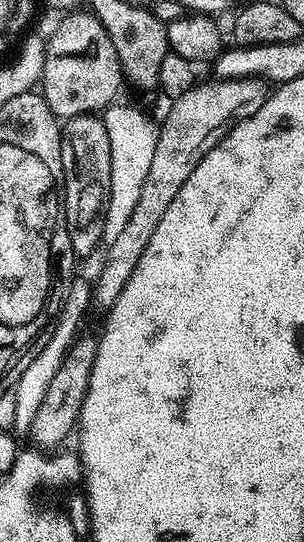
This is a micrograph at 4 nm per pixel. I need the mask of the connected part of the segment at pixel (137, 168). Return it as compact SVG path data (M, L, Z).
M116 102L104 108L101 119L105 134L109 134L109 154L111 155L111 185L109 186L109 210L105 214L104 241L121 238L121 230L133 218L137 201L141 199L141 189L145 187L145 177L149 165L153 163L153 150L157 150L159 129L156 121L151 121L139 108L130 108L124 102Z

